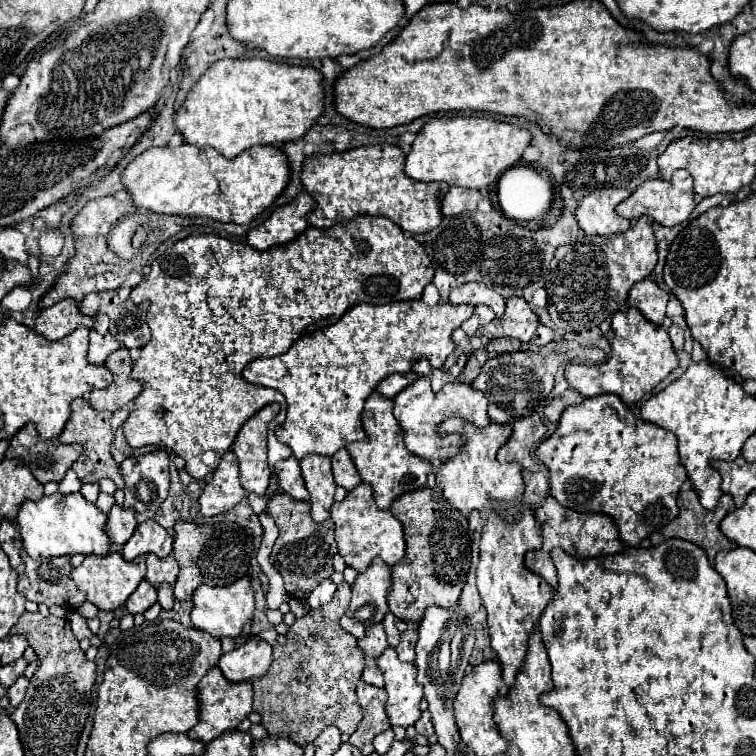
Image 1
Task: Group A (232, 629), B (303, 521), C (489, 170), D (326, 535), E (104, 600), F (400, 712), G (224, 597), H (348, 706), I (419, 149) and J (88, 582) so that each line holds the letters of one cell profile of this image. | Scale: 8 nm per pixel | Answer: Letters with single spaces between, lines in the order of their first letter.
A G
B D
C I
E J
F
H

